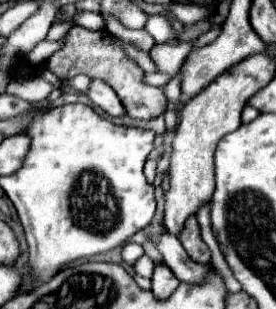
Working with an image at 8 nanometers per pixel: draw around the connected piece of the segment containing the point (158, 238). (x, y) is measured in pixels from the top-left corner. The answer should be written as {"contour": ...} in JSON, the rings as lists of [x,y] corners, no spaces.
{"contour":[[[170,232],[152,234],[152,242],[156,244],[164,262],[170,266],[170,270],[176,274],[178,280],[182,282],[202,282],[204,280],[208,266],[190,260],[190,256],[180,246],[180,240],[174,234]]]}

